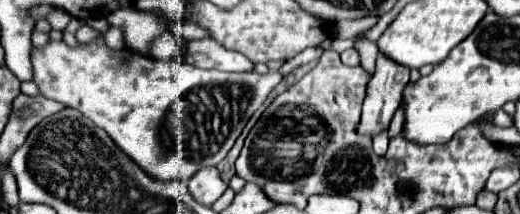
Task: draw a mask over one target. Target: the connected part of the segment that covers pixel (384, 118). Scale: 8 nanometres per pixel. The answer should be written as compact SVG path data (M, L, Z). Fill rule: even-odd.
M378 55L376 73L368 83L368 95L362 105L358 133L374 137L376 133L388 129L402 101L402 89L408 81L410 81L408 67L394 63L384 55Z

